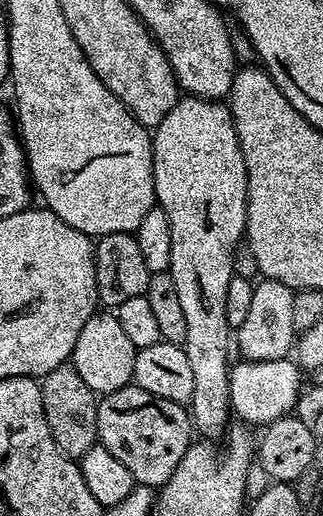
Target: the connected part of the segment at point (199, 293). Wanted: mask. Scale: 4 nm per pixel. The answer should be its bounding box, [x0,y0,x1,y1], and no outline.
[151,96,249,439]

